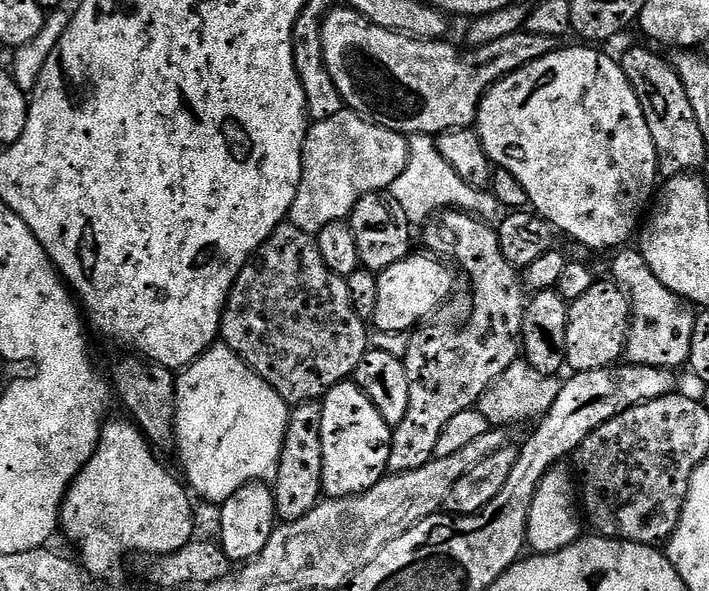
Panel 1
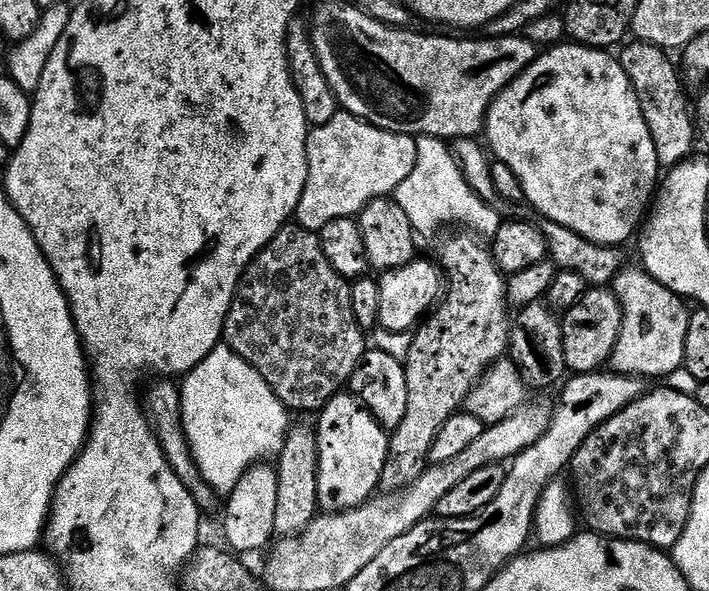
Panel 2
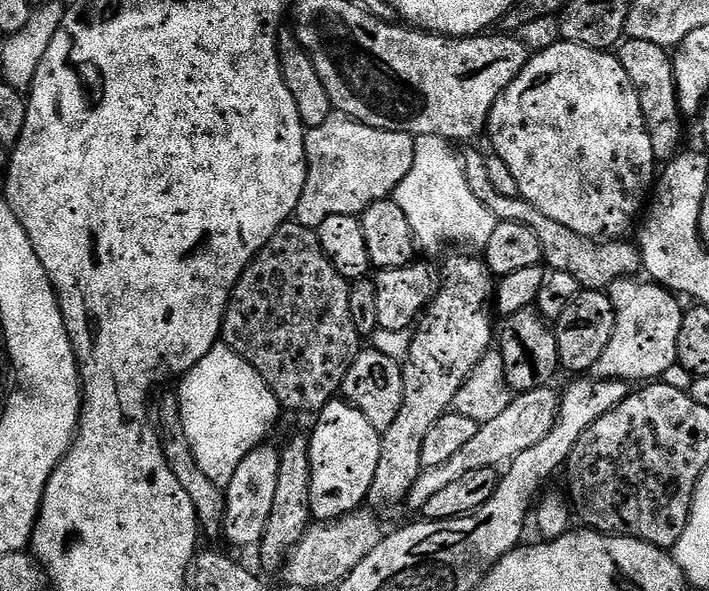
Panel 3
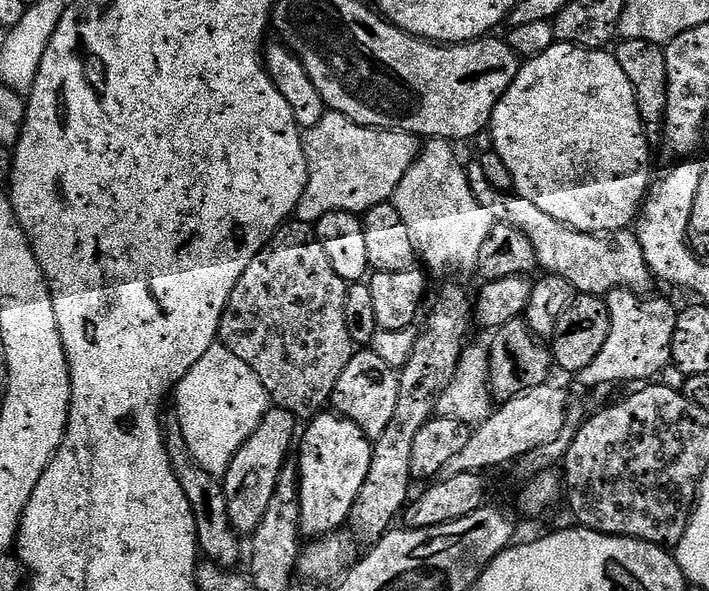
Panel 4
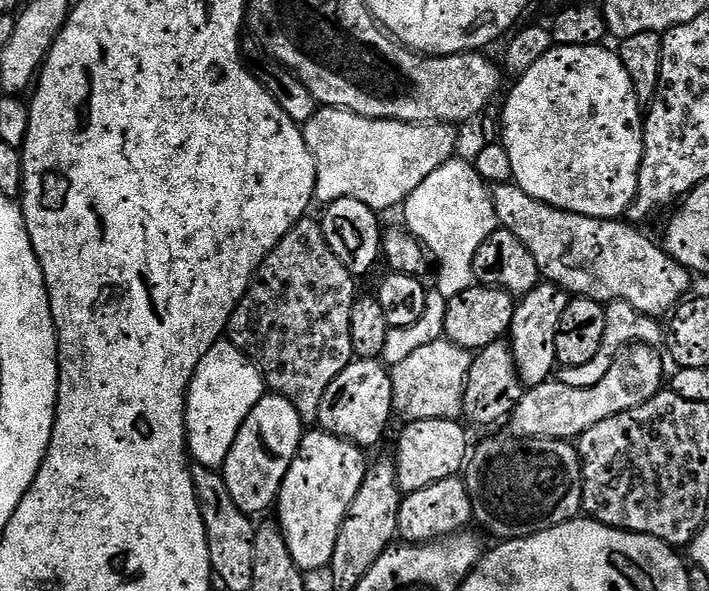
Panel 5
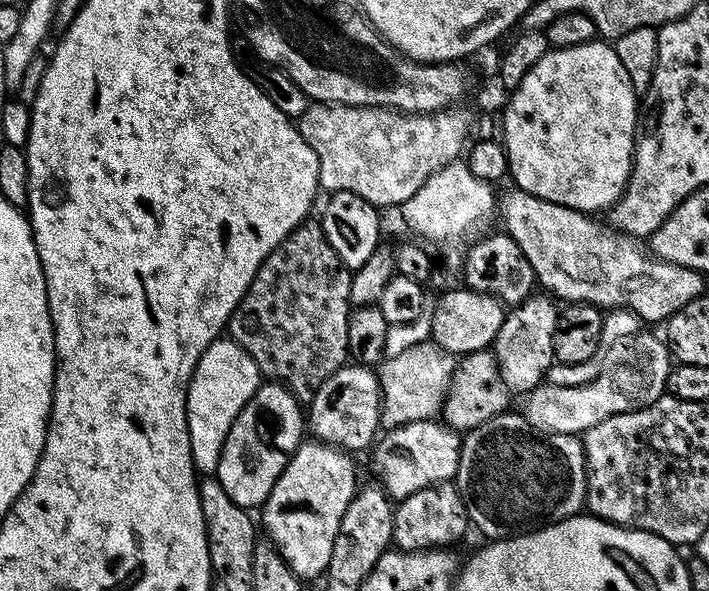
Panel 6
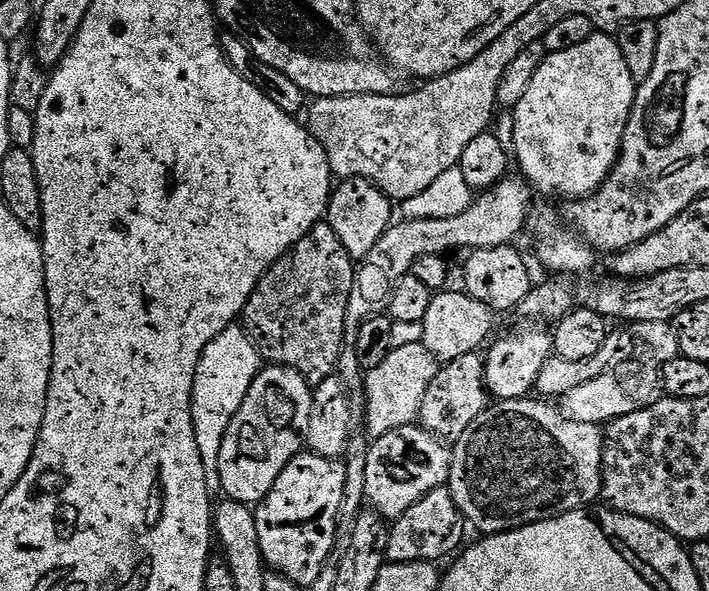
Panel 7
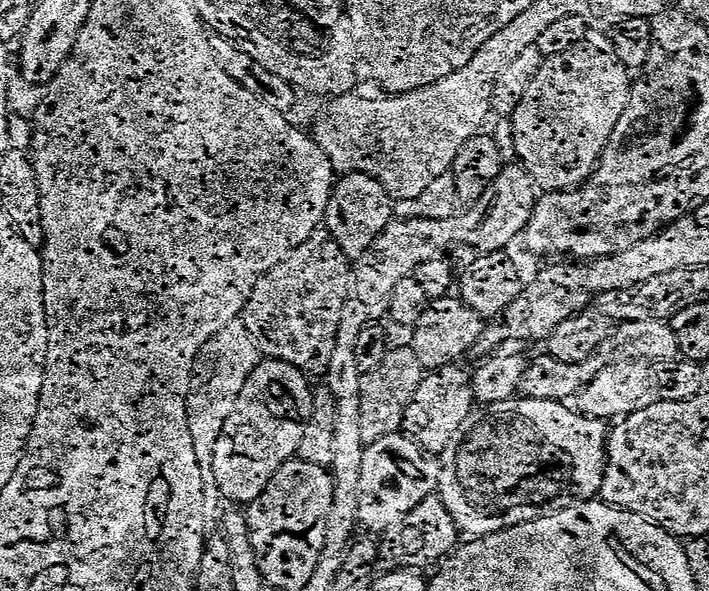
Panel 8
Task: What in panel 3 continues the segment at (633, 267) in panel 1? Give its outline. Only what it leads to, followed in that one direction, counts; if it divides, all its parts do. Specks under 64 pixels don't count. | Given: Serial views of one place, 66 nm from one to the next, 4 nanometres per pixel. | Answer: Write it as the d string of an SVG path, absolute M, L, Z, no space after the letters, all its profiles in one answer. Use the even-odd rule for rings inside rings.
M625 278L617 280L614 285L615 291L633 292L632 296L619 301L616 309L616 335L608 343L602 358L594 362L591 375L597 380L648 382L653 379L652 371L655 368L668 372L672 364L674 368L677 363L678 334L682 330L685 314L685 309L680 308L681 301L655 282L648 282L644 289L636 288L636 282L635 279Z

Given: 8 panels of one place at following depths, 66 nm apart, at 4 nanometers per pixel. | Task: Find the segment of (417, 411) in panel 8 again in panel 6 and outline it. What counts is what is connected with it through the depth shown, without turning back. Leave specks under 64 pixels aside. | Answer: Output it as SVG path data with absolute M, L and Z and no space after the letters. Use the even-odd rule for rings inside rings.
M475 352L463 357L456 371L452 373L452 386L444 402L442 420L455 432L467 434L474 428L482 428L485 424L500 418L512 399L513 393L503 381L495 352Z

